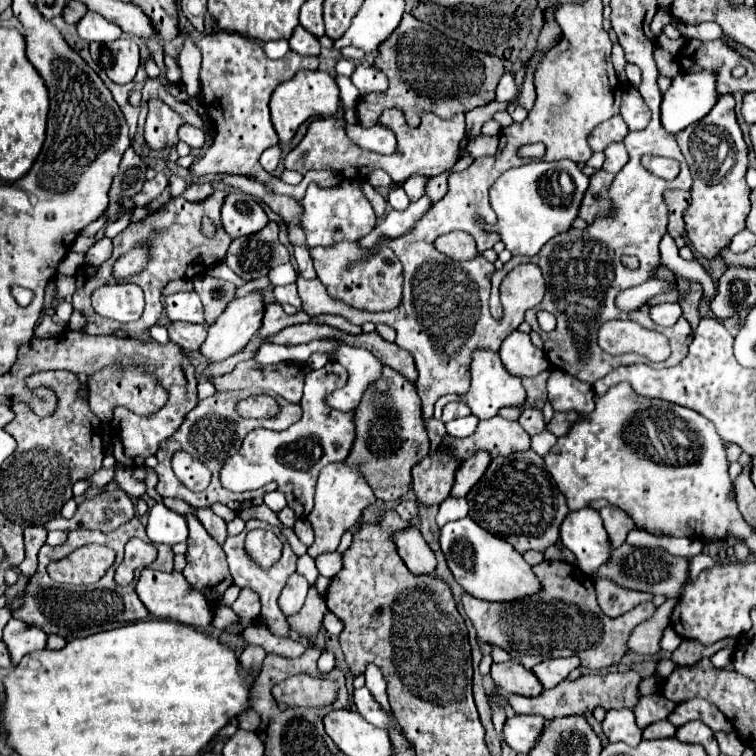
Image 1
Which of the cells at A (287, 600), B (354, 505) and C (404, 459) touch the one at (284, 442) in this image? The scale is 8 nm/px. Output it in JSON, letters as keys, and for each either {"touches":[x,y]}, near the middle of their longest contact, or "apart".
{"A":"apart","B":{"touches":[316,484]},"C":{"touches":[354,435]}}

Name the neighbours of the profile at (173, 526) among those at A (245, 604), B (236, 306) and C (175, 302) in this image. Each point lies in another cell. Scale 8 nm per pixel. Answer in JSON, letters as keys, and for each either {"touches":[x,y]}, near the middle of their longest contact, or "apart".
{"A":"apart","B":"apart","C":"apart"}

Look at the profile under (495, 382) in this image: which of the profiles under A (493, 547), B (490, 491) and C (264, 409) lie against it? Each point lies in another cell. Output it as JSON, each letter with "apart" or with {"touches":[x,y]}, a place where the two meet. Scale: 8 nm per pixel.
{"A":"apart","B":"apart","C":"apart"}

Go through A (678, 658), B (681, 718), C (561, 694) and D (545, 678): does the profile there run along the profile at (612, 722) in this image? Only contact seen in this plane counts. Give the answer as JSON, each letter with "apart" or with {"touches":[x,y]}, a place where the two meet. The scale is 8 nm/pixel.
{"A":"apart","B":"apart","C":{"touches":[619,708]},"D":"apart"}

